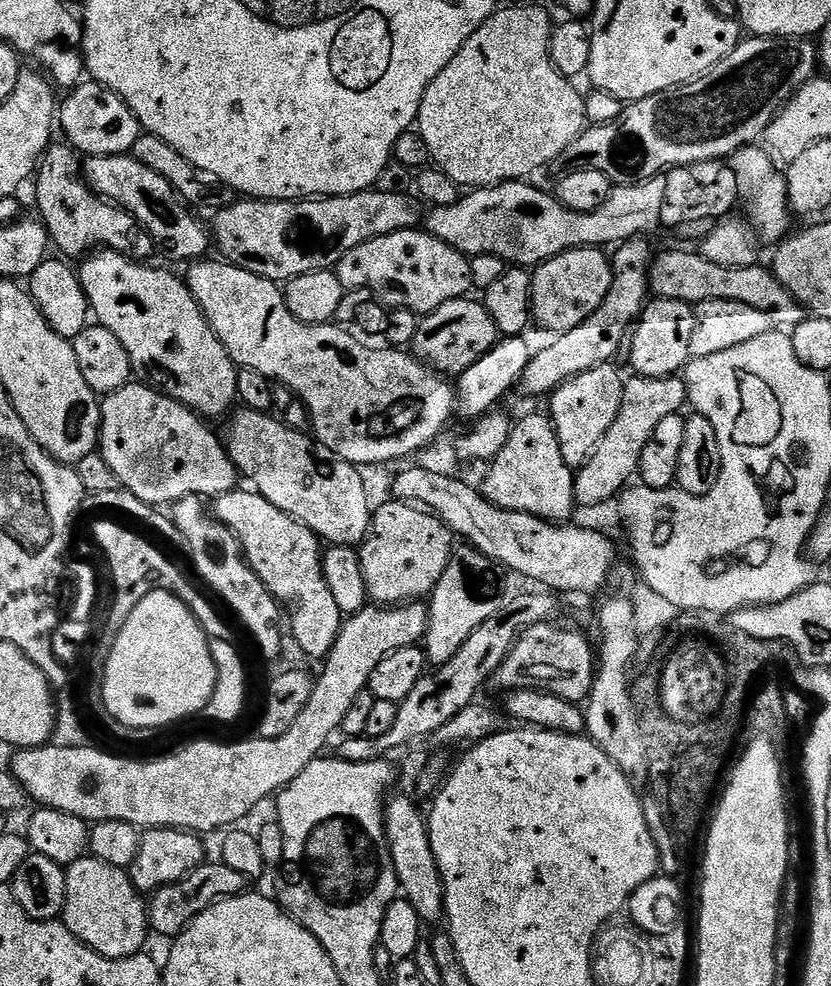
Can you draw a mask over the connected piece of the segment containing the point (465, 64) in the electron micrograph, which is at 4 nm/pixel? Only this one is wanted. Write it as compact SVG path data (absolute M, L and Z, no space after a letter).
M532 4L526 5L525 8L501 6L497 8L496 13L489 20L482 22L482 26L478 26L478 30L474 30L474 34L470 34L470 38L462 46L462 50L458 50L458 54L454 54L454 58L450 58L450 66L446 66L446 70L442 70L442 74L438 74L438 78L434 78L434 82L430 82L430 86L420 103L418 131L420 137L426 142L431 163L443 170L455 184L459 184L468 190L475 190L491 188L493 184L502 184L510 180L523 181L525 178L531 177L528 176L531 172L546 167L551 160L552 163L559 161L562 153L584 133L586 127L584 96L572 85L575 83L569 77L563 76L552 65L550 38L552 37L553 27L554 20L548 17L548 12L544 8L535 8Z

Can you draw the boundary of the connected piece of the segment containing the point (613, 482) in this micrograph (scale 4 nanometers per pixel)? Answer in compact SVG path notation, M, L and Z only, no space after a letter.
M629 375L624 382L622 406L618 410L618 418L614 418L614 426L606 430L594 454L575 473L577 505L581 509L596 508L607 500L615 501L639 473L642 450L646 450L646 442L650 442L654 429L665 418L677 415L681 411L680 407L687 404L688 391L679 375L666 378Z

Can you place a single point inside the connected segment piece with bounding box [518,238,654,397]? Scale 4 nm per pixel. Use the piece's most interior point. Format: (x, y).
(597, 341)

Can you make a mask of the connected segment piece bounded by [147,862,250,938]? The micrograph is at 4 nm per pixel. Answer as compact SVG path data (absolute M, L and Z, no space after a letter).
M205 862L192 871L186 878L173 884L167 884L151 893L148 905L148 926L153 933L167 938L175 938L192 923L198 914L202 914L212 904L231 896L243 896L249 891L250 882L238 870L226 866L223 862Z

